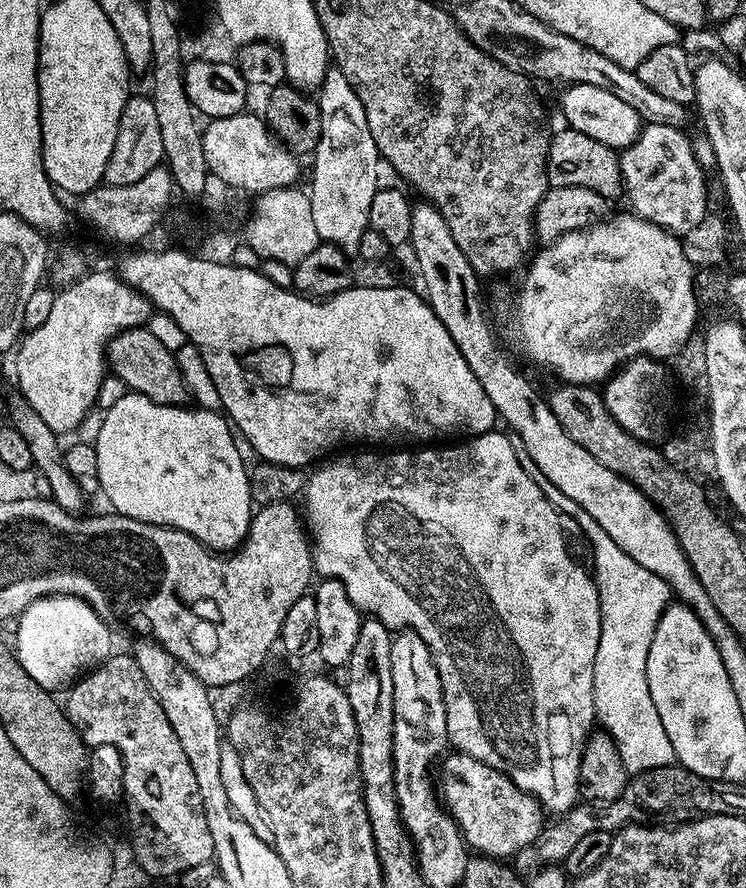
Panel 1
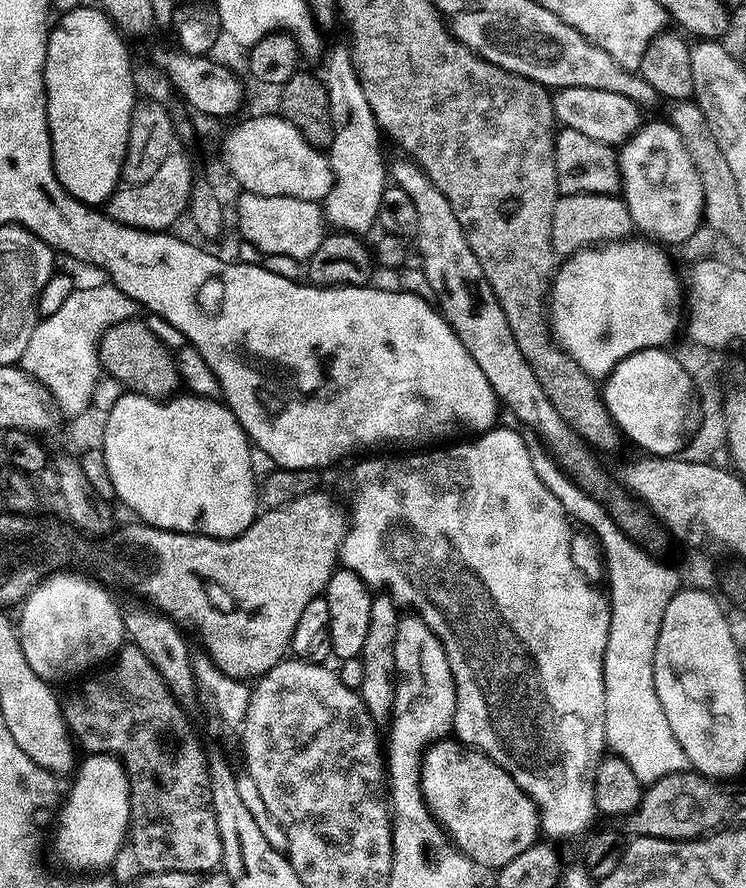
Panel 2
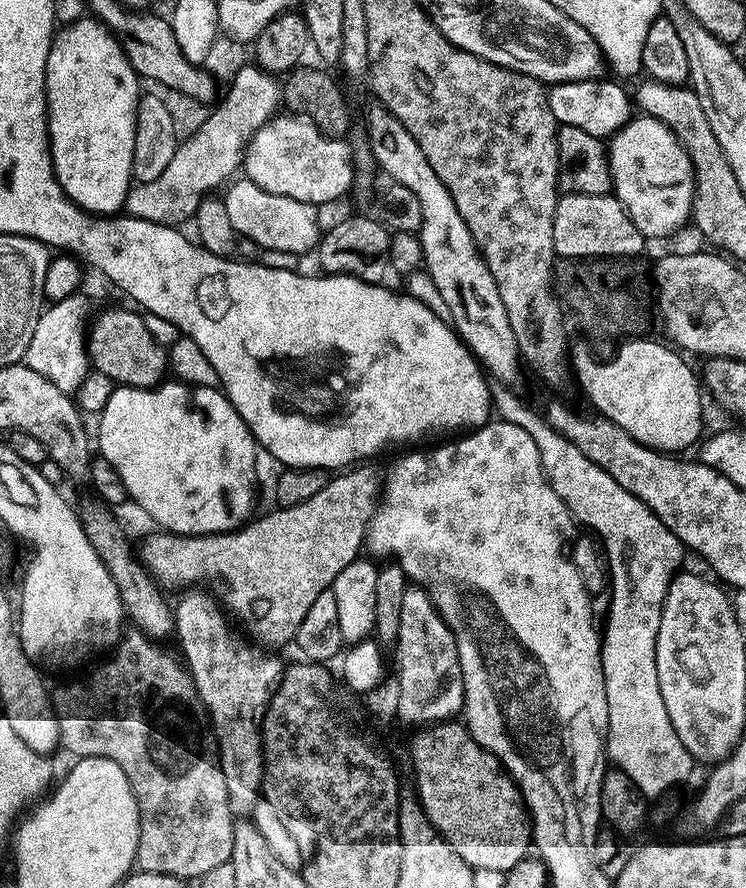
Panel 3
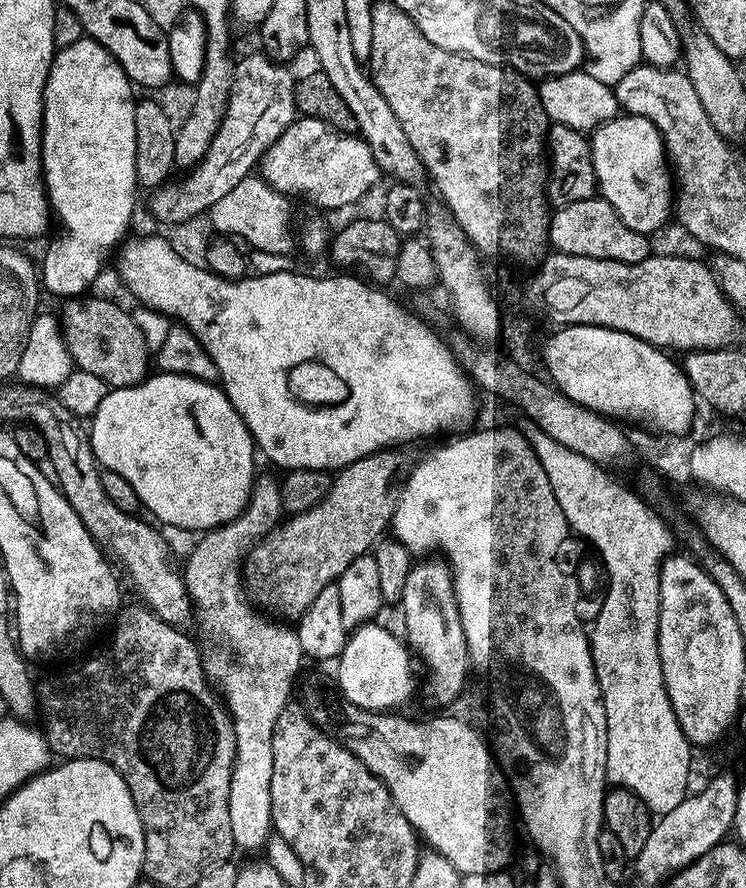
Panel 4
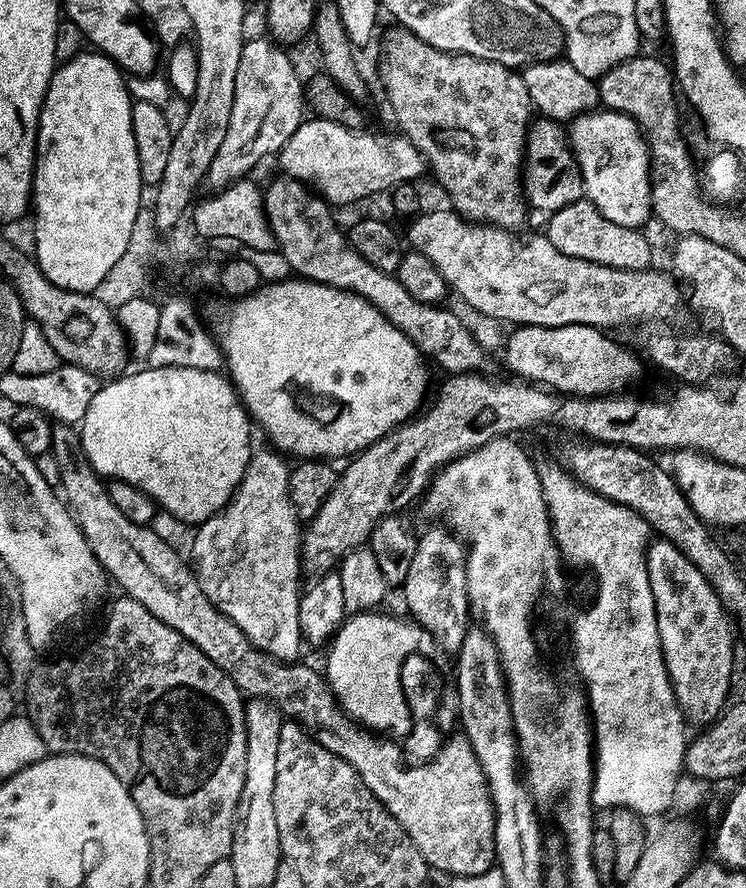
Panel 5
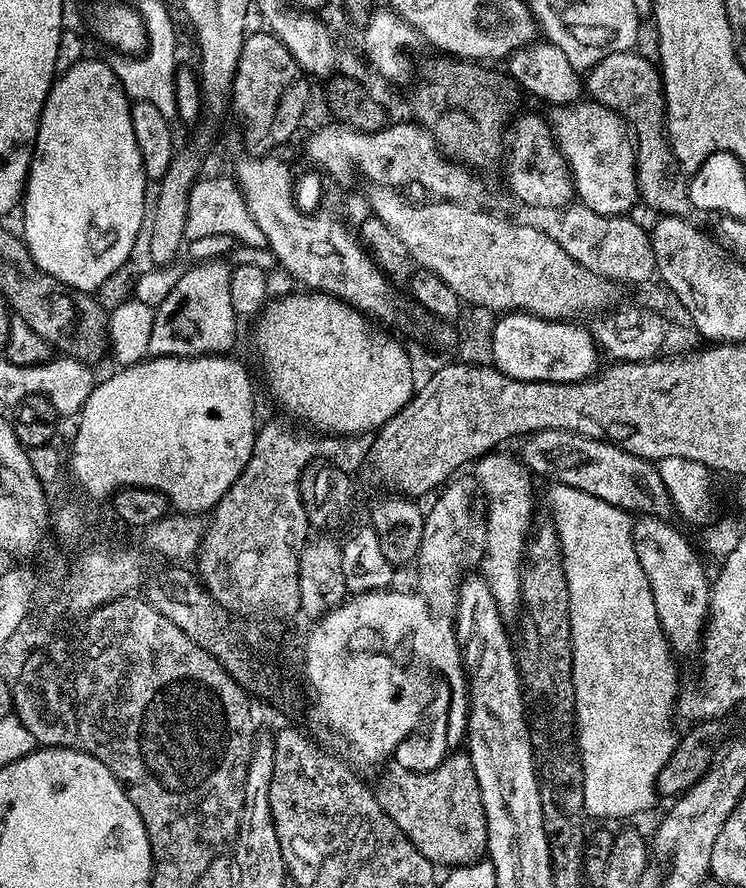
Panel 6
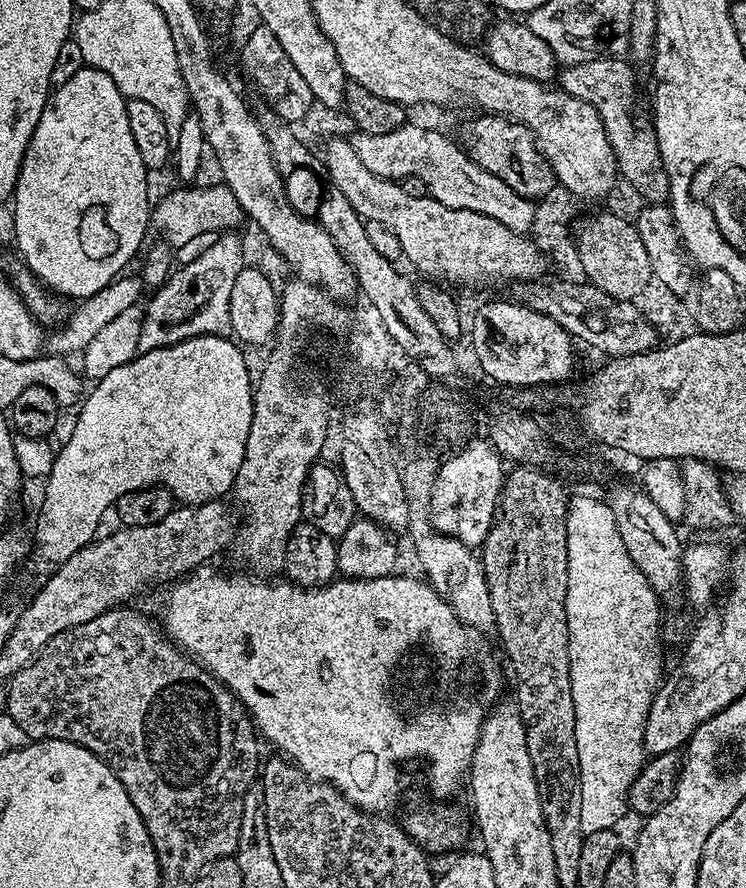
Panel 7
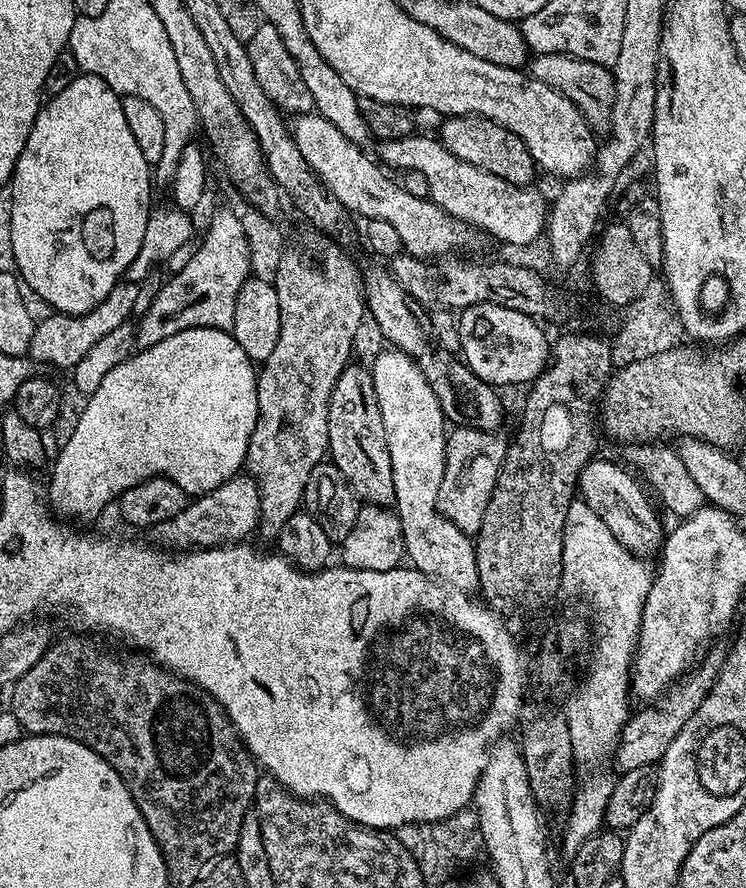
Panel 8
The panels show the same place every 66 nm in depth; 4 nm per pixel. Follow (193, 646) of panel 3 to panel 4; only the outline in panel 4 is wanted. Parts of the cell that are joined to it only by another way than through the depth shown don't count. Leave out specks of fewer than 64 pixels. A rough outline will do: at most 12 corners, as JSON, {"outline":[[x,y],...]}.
{"outline":[[257,475],[182,575],[209,681],[232,718],[230,837],[273,835],[274,722],[306,660],[248,605],[242,565],[281,523]]}

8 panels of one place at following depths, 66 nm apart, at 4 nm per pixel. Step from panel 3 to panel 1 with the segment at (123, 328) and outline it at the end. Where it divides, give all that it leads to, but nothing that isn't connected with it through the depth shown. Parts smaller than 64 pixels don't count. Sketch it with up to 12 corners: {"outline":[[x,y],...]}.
{"outline":[[148,326],[127,328],[110,360],[131,391],[184,406],[175,351]]}

